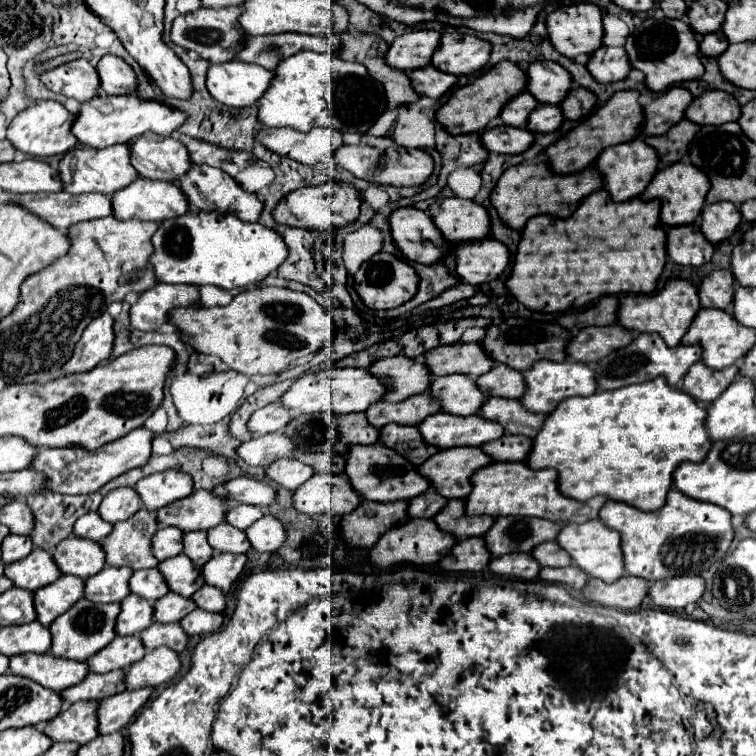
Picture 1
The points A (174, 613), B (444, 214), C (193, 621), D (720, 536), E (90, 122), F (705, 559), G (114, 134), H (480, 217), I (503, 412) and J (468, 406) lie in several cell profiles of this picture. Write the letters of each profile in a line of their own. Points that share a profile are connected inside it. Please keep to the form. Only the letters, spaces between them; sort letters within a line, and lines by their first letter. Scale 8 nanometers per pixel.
A
B H
C
D F
E G
I
J

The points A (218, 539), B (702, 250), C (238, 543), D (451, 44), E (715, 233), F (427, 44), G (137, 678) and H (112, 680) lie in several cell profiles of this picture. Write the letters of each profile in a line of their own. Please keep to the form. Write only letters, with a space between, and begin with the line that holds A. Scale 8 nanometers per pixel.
A C
B
D
E
F
G
H

